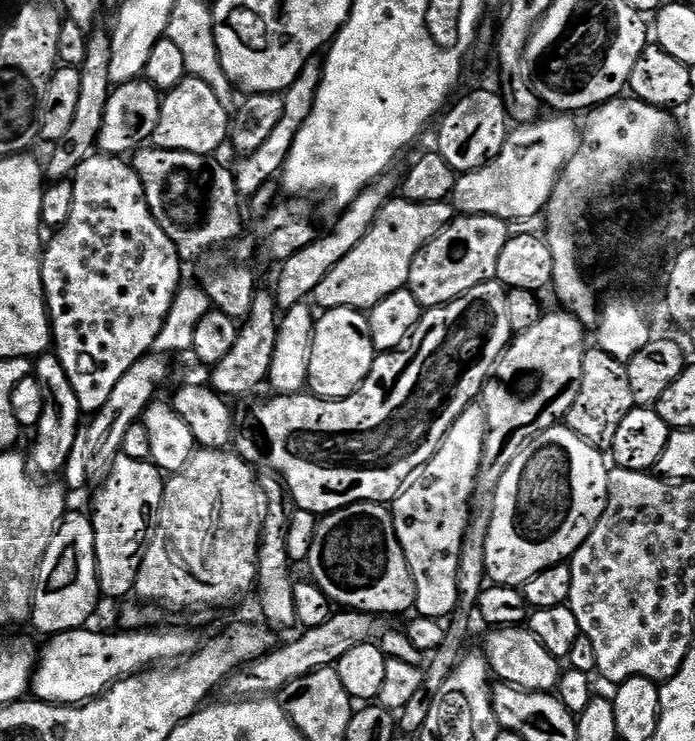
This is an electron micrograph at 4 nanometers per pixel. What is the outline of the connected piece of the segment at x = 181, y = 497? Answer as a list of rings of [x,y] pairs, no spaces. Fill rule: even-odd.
[[[200,448],[184,469],[167,477],[156,532],[146,550],[146,558],[142,558],[135,595],[141,601],[156,606],[169,604],[172,608],[204,608],[242,595],[256,582],[260,535],[267,509],[266,494],[260,489],[253,465],[232,450]]]

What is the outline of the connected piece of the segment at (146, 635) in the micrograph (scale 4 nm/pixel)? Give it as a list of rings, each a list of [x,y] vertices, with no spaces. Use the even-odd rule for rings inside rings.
[[[85,626],[83,628],[75,628],[69,632],[59,632],[57,636],[51,637],[51,639],[45,643],[48,644],[45,648],[41,647],[39,649],[38,659],[36,661],[36,671],[32,673],[32,687],[30,689],[31,695],[35,697],[35,699],[46,702],[47,704],[86,704],[96,696],[102,695],[102,693],[104,693],[111,684],[117,684],[119,680],[123,680],[126,676],[135,676],[143,673],[145,670],[151,669],[153,666],[164,666],[169,662],[179,662],[191,656],[202,643],[201,637],[196,637],[194,633],[187,632],[184,628],[164,628],[161,632],[152,632],[156,630],[116,630],[116,633],[91,632],[90,629],[91,627]]]

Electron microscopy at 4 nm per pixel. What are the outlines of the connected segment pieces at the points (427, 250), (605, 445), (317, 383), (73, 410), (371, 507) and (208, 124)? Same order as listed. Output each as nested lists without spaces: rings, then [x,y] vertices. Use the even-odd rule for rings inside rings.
[[[463,214],[453,218],[428,245],[414,258],[414,266],[410,266],[408,287],[418,298],[421,309],[441,308],[443,304],[454,302],[462,298],[474,286],[482,286],[486,282],[496,279],[498,270],[498,257],[502,255],[502,246],[506,246],[510,235],[509,221],[493,216],[466,216]]]
[[[592,346],[582,358],[582,386],[578,386],[578,398],[570,406],[566,427],[574,430],[578,438],[590,442],[590,446],[601,450],[611,449],[614,436],[622,420],[636,407],[630,381],[627,378],[628,365],[606,354],[599,346]]]
[[[329,308],[312,331],[307,391],[321,400],[341,400],[358,390],[378,355],[370,338],[367,315],[359,308]]]
[[[55,354],[35,357],[34,375],[44,395],[44,405],[42,418],[34,429],[36,441],[32,444],[30,464],[37,473],[45,472],[48,478],[52,478],[55,477],[52,476],[55,472],[60,472],[67,466],[72,451],[75,448],[77,451],[78,441],[82,436],[82,413],[78,406],[78,398],[74,395],[74,386],[70,386],[70,378],[66,378],[66,370],[62,370],[62,362]]]
[[[351,504],[319,517],[306,567],[312,571],[311,583],[317,584],[322,594],[341,609],[389,618],[395,612],[411,613],[416,607],[414,578],[410,574],[406,554],[402,554],[402,546],[394,534],[392,513],[383,504]]]
[[[198,74],[185,76],[178,86],[163,93],[160,102],[160,117],[151,143],[157,148],[182,150],[190,154],[211,157],[230,140],[230,108],[218,102],[218,94]]]

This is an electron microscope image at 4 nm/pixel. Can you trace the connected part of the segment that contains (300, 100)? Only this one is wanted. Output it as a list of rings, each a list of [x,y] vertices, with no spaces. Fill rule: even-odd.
[[[319,63],[307,64],[302,70],[302,74],[298,74],[296,81],[291,84],[287,92],[283,93],[285,109],[282,118],[278,121],[278,126],[270,134],[270,138],[267,138],[266,142],[258,147],[258,150],[254,150],[248,155],[241,155],[236,160],[238,162],[234,164],[234,175],[236,189],[239,190],[241,197],[251,198],[254,194],[258,194],[258,190],[262,190],[262,186],[272,184],[275,181],[275,176],[277,179],[283,173],[286,158],[294,146],[294,138],[298,138],[298,130],[302,130],[306,118],[310,116],[310,110],[316,101],[316,91],[323,73],[324,69]]]

